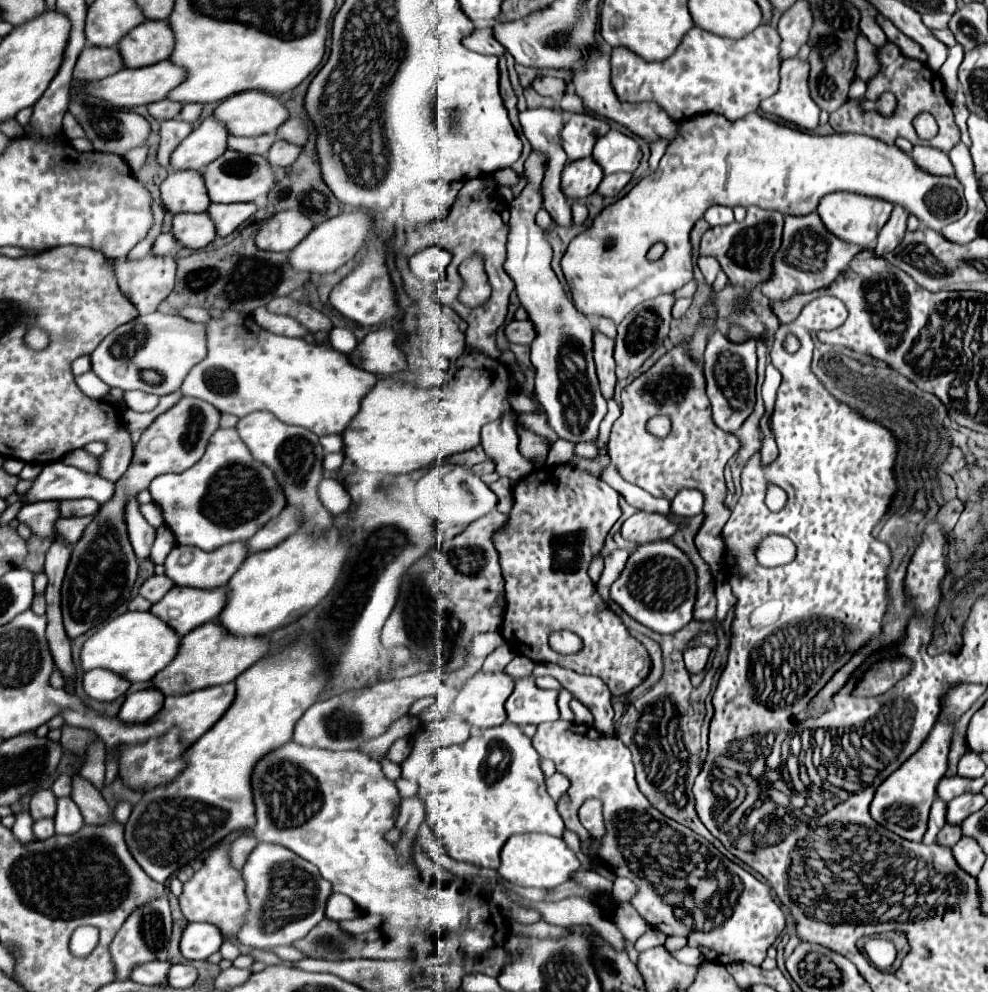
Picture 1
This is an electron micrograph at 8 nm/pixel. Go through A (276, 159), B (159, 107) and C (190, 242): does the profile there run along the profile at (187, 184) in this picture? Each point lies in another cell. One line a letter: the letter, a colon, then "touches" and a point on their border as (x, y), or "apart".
A: apart
B: apart
C: touches (190, 212)

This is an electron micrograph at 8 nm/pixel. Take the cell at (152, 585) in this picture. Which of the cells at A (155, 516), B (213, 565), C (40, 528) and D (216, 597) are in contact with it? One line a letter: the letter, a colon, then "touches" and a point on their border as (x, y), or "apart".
A: apart
B: touches (170, 579)
C: apart
D: touches (164, 594)

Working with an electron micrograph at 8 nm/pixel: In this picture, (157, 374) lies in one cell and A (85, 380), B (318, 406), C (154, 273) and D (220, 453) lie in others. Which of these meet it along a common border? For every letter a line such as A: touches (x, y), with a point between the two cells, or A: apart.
A: touches (100, 378)
B: touches (200, 360)
C: touches (149, 312)
D: apart

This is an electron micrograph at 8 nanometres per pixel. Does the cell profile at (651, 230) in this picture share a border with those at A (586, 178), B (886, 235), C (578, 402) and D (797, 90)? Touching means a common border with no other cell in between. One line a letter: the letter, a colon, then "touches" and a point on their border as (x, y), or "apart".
A: apart
B: touches (903, 207)
C: touches (581, 312)
D: touches (803, 130)

